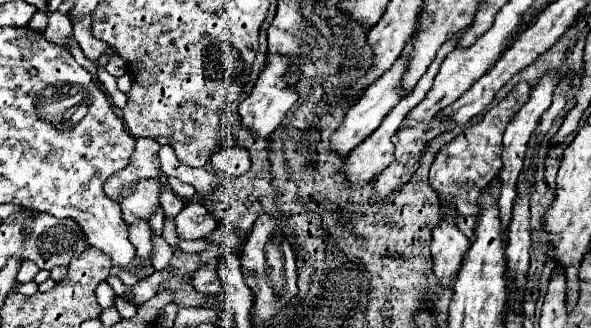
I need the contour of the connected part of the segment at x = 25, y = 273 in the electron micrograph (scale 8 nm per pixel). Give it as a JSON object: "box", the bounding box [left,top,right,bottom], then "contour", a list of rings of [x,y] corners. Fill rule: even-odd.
{"box":[17,261,39,283],"contour":[[[23,261],[21,267],[19,267],[19,273],[17,273],[17,281],[19,283],[29,283],[29,281],[35,279],[37,271],[39,269],[37,269],[37,265],[33,261]]]}

